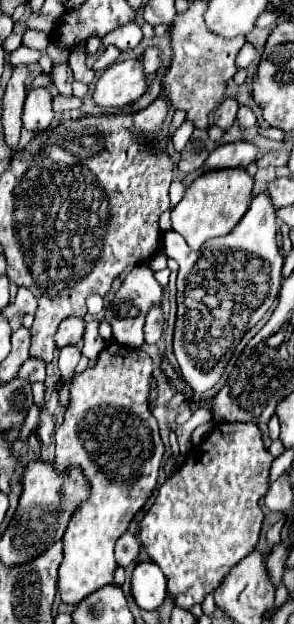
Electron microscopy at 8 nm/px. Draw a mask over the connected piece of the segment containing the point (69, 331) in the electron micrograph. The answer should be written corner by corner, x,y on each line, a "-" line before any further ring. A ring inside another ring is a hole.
77,316
65,318
59,324
59,330
55,334
55,342
59,348
69,346
69,344
77,344
83,338
83,332
85,332
85,320
83,318
77,318

